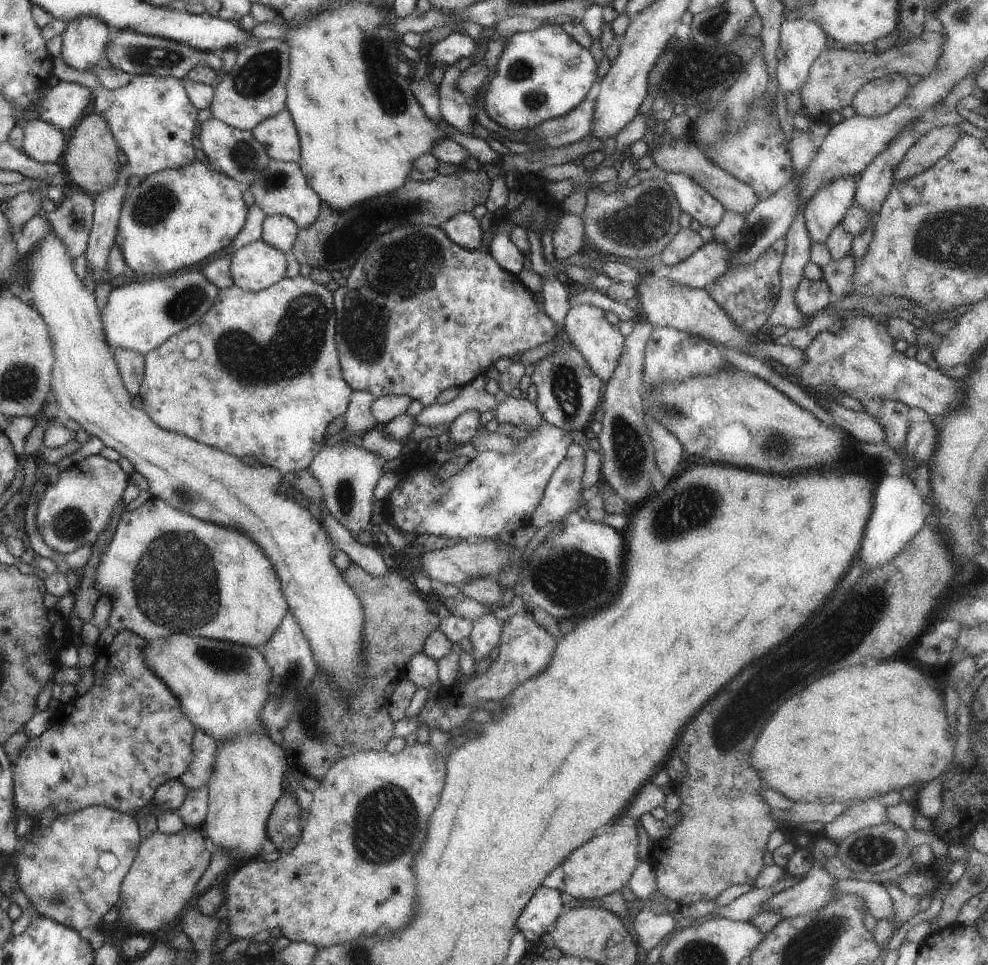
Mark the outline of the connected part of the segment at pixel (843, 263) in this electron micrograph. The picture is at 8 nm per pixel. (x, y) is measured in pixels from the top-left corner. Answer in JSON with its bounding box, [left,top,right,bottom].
[821,253,855,302]

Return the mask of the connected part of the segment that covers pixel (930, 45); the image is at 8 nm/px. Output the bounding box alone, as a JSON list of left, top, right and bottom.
[800,32,945,119]

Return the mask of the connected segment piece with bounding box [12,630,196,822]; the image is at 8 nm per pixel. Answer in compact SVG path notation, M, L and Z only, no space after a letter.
M125 630L117 632L114 636L106 637L102 641L91 667L93 670L91 688L83 696L76 695L71 701L58 706L52 712L45 732L39 734L37 738L28 738L25 742L12 764L12 802L16 811L15 822L21 814L29 817L30 820L34 820L39 813L47 810L47 808L55 810L57 816L59 816L75 813L83 808L96 805L133 816L136 811L153 799L153 794L163 782L177 779L185 773L191 761L190 745L196 729L183 717L178 699L171 695L167 686L164 686L164 683L144 664L144 649L147 644L148 642L137 634Z

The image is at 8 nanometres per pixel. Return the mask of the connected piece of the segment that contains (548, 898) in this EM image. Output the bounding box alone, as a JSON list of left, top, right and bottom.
[517,888,564,944]

